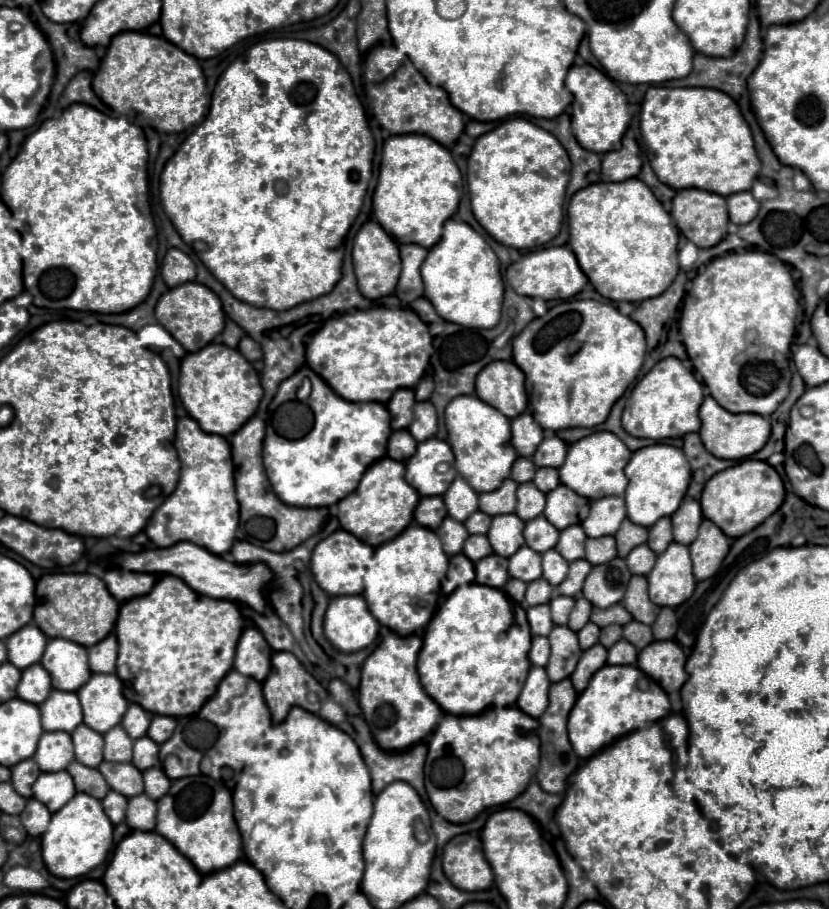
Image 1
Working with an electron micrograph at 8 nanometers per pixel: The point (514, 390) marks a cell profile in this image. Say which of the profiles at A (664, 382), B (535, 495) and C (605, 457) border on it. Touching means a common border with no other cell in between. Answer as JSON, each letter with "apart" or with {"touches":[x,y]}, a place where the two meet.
{"A":"apart","B":"apart","C":"apart"}

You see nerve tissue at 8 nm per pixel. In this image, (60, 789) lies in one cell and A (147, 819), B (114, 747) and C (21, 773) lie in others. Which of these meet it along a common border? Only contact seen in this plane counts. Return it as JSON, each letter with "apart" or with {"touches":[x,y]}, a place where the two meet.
{"A":"apart","B":"apart","C":{"touches":[33,784]}}

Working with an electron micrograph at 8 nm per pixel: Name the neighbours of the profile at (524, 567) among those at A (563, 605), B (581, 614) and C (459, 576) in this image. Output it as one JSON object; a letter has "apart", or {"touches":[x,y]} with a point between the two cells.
{"A":"apart","B":"apart","C":"apart"}

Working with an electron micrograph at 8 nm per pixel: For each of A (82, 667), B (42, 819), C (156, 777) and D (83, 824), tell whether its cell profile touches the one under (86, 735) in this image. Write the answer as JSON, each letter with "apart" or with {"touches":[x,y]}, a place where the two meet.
{"A":"apart","B":"apart","C":"apart","D":"apart"}

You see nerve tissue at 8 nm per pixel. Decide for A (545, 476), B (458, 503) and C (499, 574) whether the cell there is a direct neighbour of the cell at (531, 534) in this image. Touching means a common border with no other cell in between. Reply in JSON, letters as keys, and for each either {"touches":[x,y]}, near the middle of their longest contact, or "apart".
{"A":"apart","B":"apart","C":"apart"}

